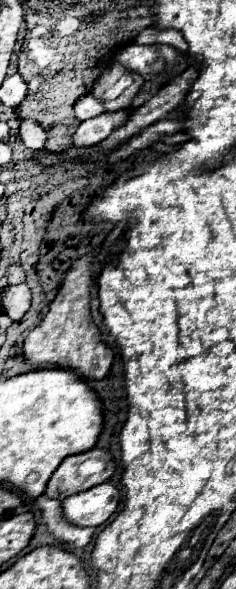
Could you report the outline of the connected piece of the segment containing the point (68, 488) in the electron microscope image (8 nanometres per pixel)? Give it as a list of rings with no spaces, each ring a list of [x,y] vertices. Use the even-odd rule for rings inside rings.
[[[94,448],[94,450],[82,452],[82,454],[74,454],[74,456],[68,456],[68,458],[62,460],[58,470],[48,480],[44,496],[56,498],[56,500],[64,500],[66,496],[84,492],[84,490],[88,490],[88,488],[92,488],[92,486],[96,486],[100,482],[106,482],[112,474],[114,474],[114,462],[112,462],[112,456],[106,450]],[[88,458],[102,458],[102,460],[106,460],[106,468],[104,468],[104,472],[94,474],[90,478],[80,478],[76,474],[76,468],[78,468],[80,462],[84,462]]]

